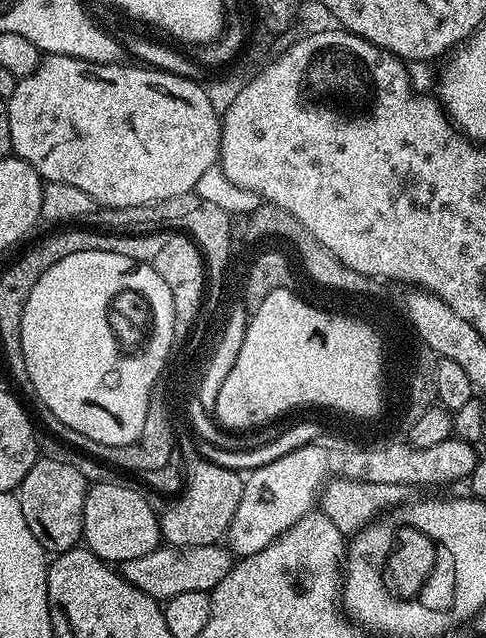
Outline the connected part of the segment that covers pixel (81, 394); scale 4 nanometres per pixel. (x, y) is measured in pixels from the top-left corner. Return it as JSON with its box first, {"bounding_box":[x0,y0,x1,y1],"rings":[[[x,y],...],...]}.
{"bounding_box":[21,253,174,447],"rings":[[[71,253],[55,261],[35,281],[35,289],[31,289],[23,309],[21,344],[28,386],[41,398],[42,408],[55,413],[75,433],[112,447],[134,444],[138,441],[139,421],[145,416],[145,394],[162,360],[169,358],[174,329],[171,289],[167,289],[151,263],[131,261],[131,257],[119,253]]]}

